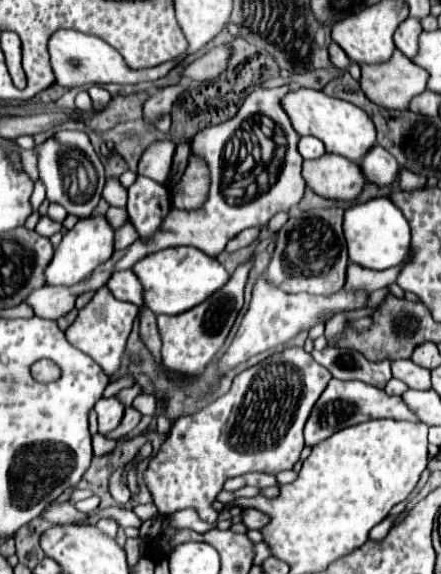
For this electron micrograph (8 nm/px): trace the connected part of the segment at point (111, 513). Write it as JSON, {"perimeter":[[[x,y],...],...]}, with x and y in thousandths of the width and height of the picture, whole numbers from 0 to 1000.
{"perimeter":[[[261,882],[261,885],[238,885],[238,889],[224,889],[224,892],[215,892],[215,895],[206,895],[197,906],[184,906],[184,909],[175,909],[175,913],[220,913],[229,902],[256,902],[270,916],[279,916],[279,920],[288,920],[288,916],[302,916],[302,920],[315,920],[320,916],[320,906],[293,889],[293,885],[270,885],[270,882]]]}

